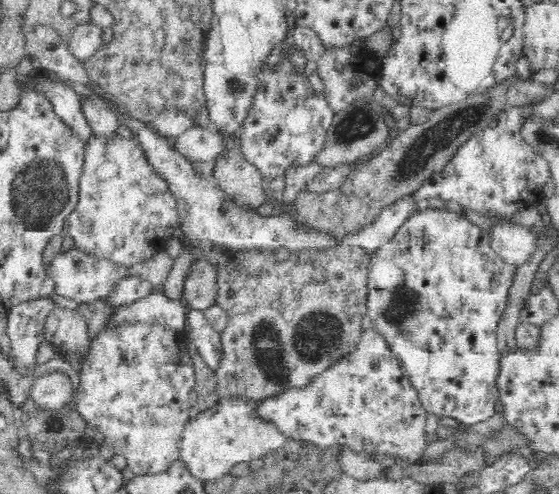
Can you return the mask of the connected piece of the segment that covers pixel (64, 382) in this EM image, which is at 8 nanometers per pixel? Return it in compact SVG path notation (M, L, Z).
M45 373L36 378L31 389L31 397L38 409L58 411L71 405L74 395L72 381L63 373Z

